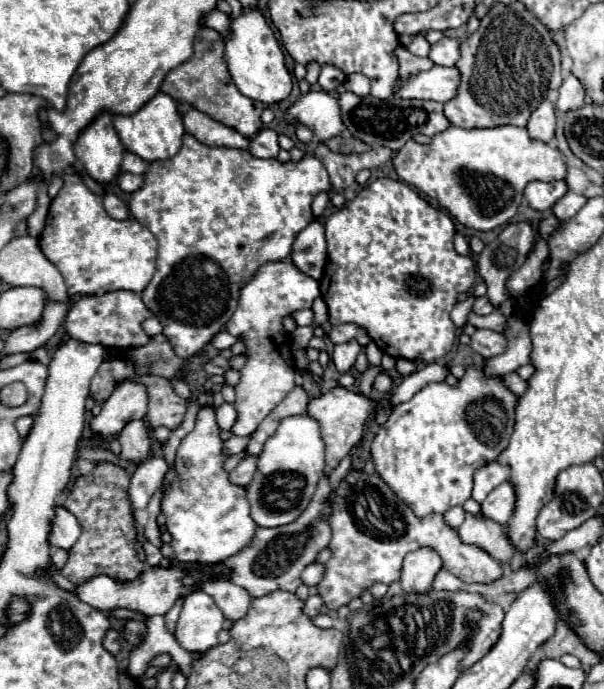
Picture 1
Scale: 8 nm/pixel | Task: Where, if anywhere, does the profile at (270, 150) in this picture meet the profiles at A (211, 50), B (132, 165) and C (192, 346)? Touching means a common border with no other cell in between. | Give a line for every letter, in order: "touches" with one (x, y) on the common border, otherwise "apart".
A: touches (257, 132)
B: apart
C: touches (261, 158)

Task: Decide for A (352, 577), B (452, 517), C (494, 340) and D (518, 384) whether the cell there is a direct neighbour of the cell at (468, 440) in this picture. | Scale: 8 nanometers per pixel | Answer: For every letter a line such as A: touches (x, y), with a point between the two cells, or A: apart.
A: touches (405, 500)
B: touches (453, 506)
C: touches (504, 347)
D: touches (507, 386)

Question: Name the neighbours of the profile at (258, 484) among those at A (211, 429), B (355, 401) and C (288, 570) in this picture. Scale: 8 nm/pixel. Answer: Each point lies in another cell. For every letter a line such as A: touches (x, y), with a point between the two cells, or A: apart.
A: touches (249, 508)
B: touches (322, 440)
C: touches (299, 514)

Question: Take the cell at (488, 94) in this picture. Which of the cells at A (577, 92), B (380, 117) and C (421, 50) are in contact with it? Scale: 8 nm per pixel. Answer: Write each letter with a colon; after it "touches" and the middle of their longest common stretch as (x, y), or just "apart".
A: touches (561, 82)
B: touches (444, 115)
C: apart

